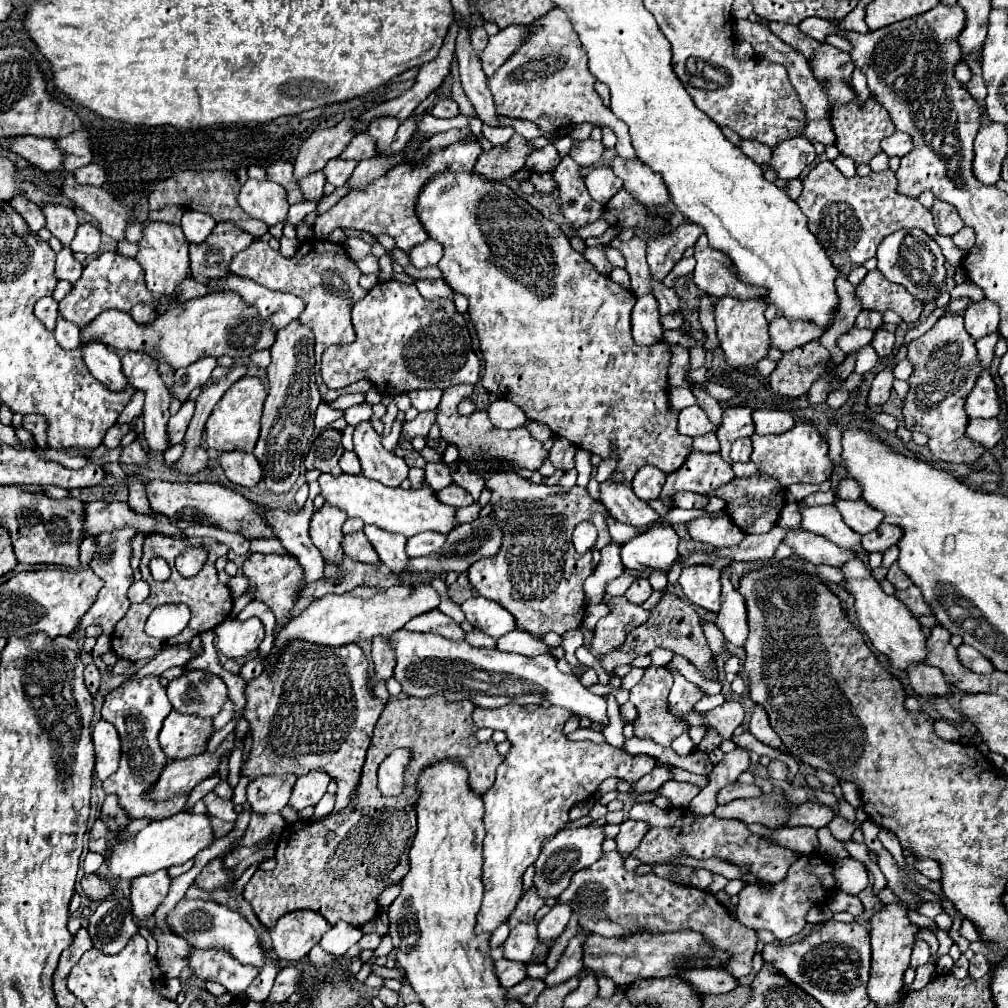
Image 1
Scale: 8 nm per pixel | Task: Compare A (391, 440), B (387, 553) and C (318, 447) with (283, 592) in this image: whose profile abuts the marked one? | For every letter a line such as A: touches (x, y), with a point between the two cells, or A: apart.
A: apart
B: apart
C: apart

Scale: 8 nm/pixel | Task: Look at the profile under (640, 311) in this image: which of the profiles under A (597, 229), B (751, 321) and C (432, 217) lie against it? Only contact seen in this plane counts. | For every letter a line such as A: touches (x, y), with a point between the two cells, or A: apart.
A: apart
B: apart
C: touches (631, 332)

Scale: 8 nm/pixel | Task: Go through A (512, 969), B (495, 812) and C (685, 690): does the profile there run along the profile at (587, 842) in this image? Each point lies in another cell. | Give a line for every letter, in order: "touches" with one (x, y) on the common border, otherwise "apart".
A: apart
B: touches (538, 855)
C: apart

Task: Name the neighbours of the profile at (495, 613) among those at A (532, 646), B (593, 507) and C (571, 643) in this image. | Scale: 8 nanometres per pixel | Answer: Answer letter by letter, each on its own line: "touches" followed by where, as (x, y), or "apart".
A: touches (507, 632)
B: touches (502, 606)
C: apart

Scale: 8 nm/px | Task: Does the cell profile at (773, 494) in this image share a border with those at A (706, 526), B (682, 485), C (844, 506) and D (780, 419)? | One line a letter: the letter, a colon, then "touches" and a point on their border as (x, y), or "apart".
A: touches (734, 523)
B: touches (723, 485)
C: apart
D: apart

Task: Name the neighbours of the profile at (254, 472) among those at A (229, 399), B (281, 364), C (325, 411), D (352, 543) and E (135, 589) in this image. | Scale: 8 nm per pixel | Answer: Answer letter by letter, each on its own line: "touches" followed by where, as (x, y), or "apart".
A: touches (237, 449)
B: touches (259, 465)
C: apart
D: apart
E: apart

